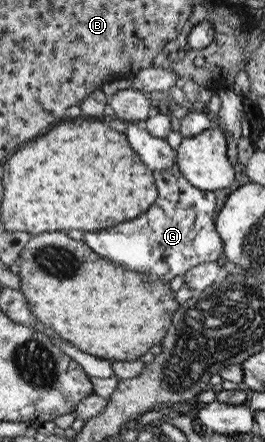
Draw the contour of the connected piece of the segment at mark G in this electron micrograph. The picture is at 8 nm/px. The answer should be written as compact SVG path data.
M176 163L152 173L157 188L155 201L136 218L110 228L84 232L82 240L98 256L118 264L118 268L156 276L168 284L174 276L202 263L219 262L222 243L215 231L216 196L212 191L194 188L180 174Z

